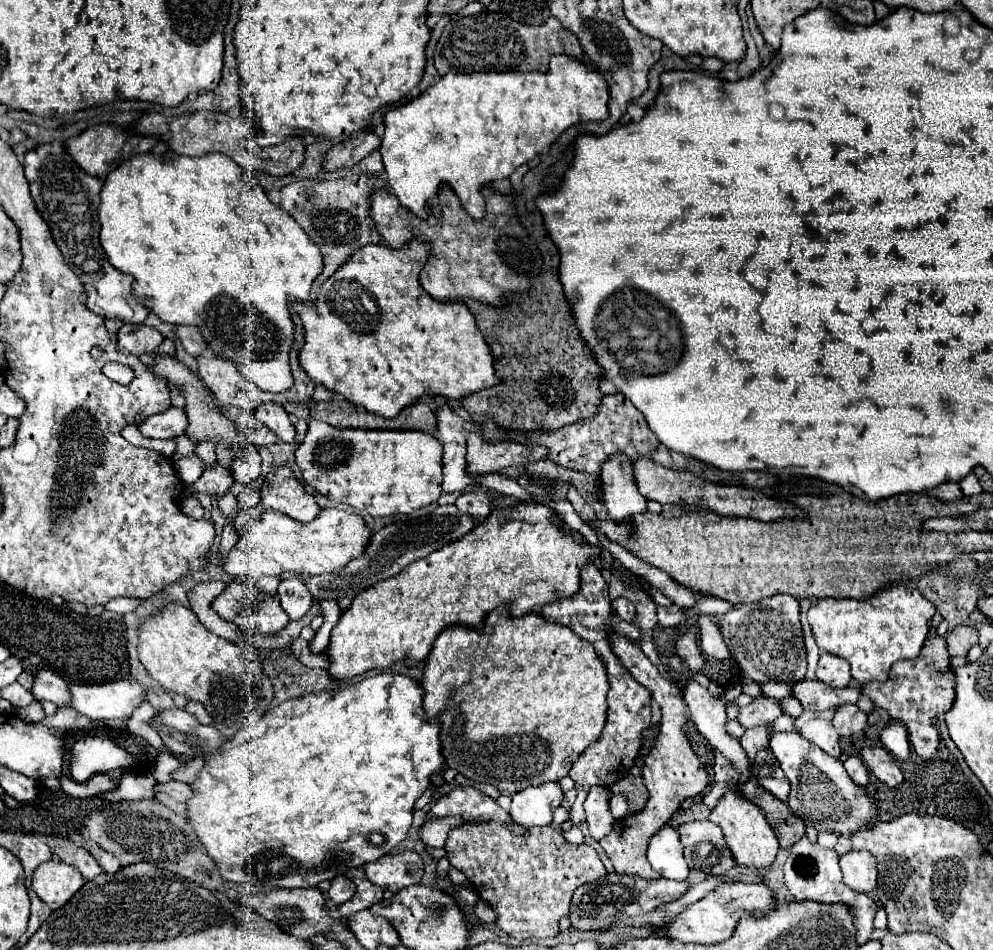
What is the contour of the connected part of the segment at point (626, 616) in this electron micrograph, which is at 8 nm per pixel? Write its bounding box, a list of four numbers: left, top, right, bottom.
[615,598,635,622]

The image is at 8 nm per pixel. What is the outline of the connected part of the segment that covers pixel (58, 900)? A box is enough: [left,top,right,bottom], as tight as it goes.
[33,860,85,910]

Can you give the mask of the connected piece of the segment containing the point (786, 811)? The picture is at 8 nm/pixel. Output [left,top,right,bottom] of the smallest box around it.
[741,780,805,848]

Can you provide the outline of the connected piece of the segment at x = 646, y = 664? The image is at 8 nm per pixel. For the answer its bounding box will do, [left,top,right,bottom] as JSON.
[599,636,709,879]

